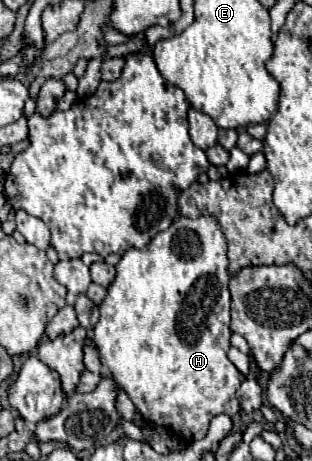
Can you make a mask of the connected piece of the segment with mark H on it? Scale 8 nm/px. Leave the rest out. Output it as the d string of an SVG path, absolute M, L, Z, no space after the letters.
M180 216L180 218L176 218L172 222L172 226L168 230L156 234L144 250L132 248L132 250L126 250L124 252L124 256L116 264L116 278L108 286L108 294L106 294L104 302L100 304L100 320L94 326L94 330L92 330L92 340L96 342L96 348L100 350L102 364L108 366L112 378L130 396L130 400L136 404L138 412L142 416L146 416L150 422L162 424L170 432L176 432L176 436L182 442L186 442L186 444L204 438L206 432L208 432L210 420L214 416L218 416L218 414L234 416L240 410L240 404L238 404L238 398L236 398L236 390L242 384L244 376L228 360L230 334L232 334L230 332L230 292L228 292L230 268L228 268L228 264L230 262L228 262L228 256L226 256L226 238L224 238L224 232L222 232L218 220L214 216L200 216L200 218L184 218L184 216Z

